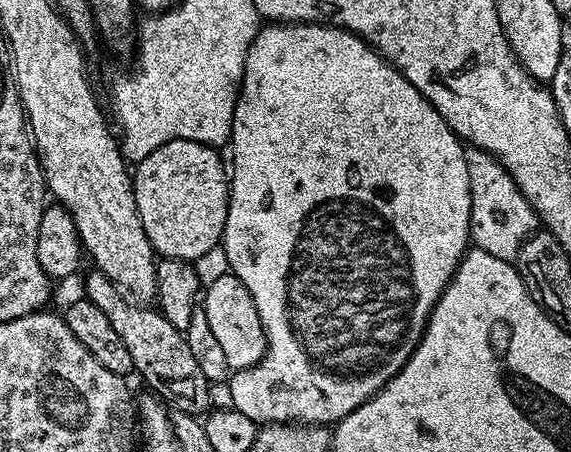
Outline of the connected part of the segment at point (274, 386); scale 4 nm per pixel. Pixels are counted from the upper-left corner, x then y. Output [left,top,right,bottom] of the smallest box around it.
[221,23,470,426]

